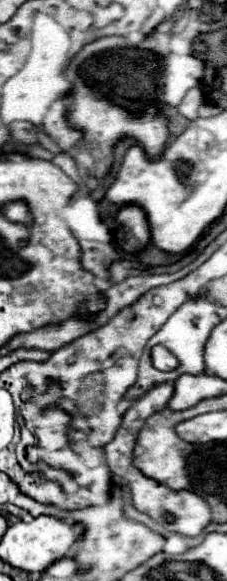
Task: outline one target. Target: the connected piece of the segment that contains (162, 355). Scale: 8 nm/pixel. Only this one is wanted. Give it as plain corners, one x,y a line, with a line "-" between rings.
155,345
151,349
151,359
153,359
153,365
155,369
159,371
171,371
177,367
177,359
173,357
173,353
169,349
165,349
163,345

